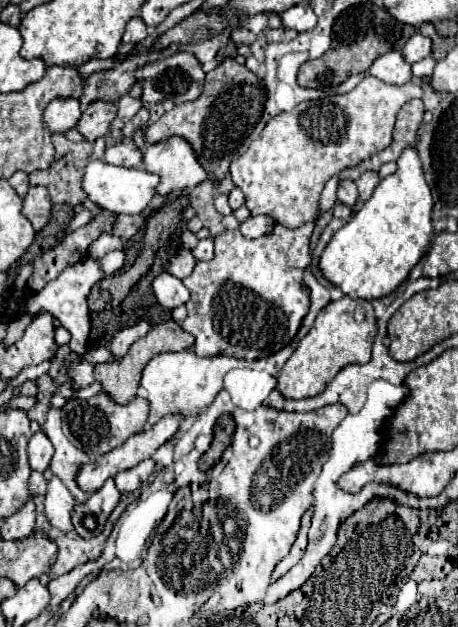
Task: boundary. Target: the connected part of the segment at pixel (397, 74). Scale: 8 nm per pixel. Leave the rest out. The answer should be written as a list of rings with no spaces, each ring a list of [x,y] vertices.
[[[398,50],[386,52],[380,58],[376,58],[376,62],[368,68],[368,74],[380,78],[386,84],[406,84],[412,78],[410,64],[402,58]]]

